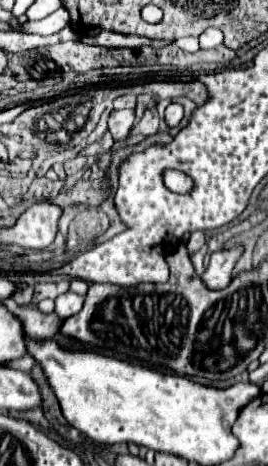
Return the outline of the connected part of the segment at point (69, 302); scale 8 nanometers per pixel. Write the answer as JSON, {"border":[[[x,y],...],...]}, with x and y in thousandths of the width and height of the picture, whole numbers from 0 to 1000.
{"border":[[[243,627],[205,639],[205,674],[228,687],[250,687],[257,678],[287,674],[302,665],[302,657],[310,657],[310,635],[272,631],[272,627]]]}

